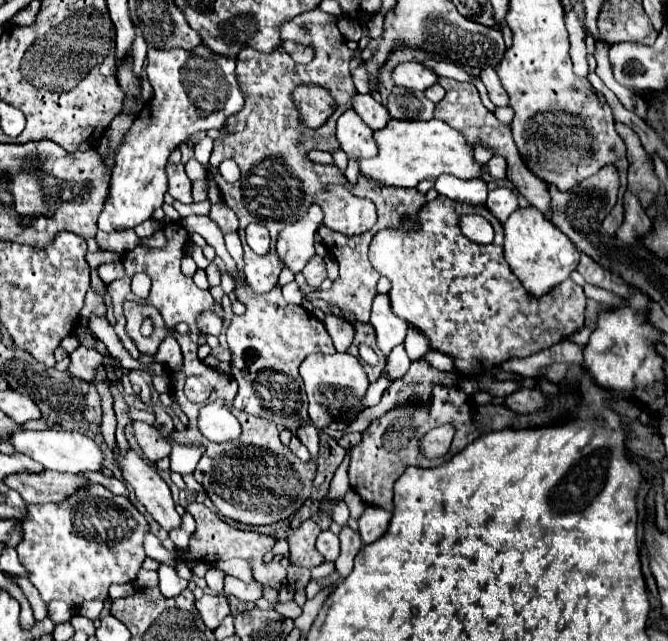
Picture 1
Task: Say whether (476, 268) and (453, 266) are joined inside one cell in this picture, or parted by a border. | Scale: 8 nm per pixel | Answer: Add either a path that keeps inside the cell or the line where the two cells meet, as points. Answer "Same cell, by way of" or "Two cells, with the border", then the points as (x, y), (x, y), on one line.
Same cell, by way of (464, 268)

